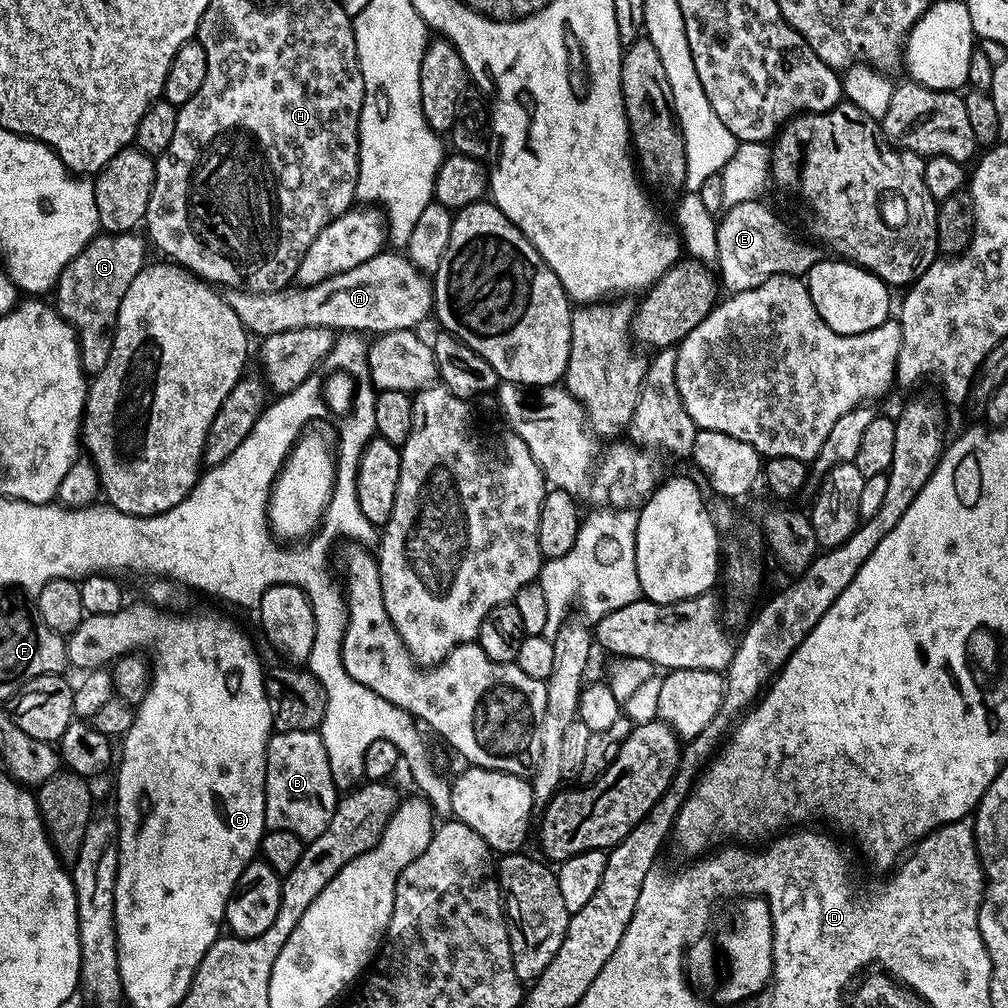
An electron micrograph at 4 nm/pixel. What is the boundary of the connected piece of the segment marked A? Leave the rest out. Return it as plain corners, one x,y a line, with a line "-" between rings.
385,250
362,262
362,266
354,266
342,274
334,274
317,284
289,286
278,292
238,292
229,291
226,296
228,305
238,314
245,328
253,337
263,338
270,334
278,334
282,330
298,330
299,328
330,328
343,330
345,333
381,334
390,331
406,331
419,329
419,324
434,312
434,284
425,273
419,272
407,255

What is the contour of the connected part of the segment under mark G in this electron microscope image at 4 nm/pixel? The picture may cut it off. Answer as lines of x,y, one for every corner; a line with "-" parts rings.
135,231
98,234
56,279
54,307
60,317
76,330
76,339
80,341
80,363
85,373
95,374
106,366
106,358
110,358
112,349
118,306
122,306
122,297
126,290
130,290
130,282
134,282
146,263
144,255
149,245
143,235
136,235
140,234

